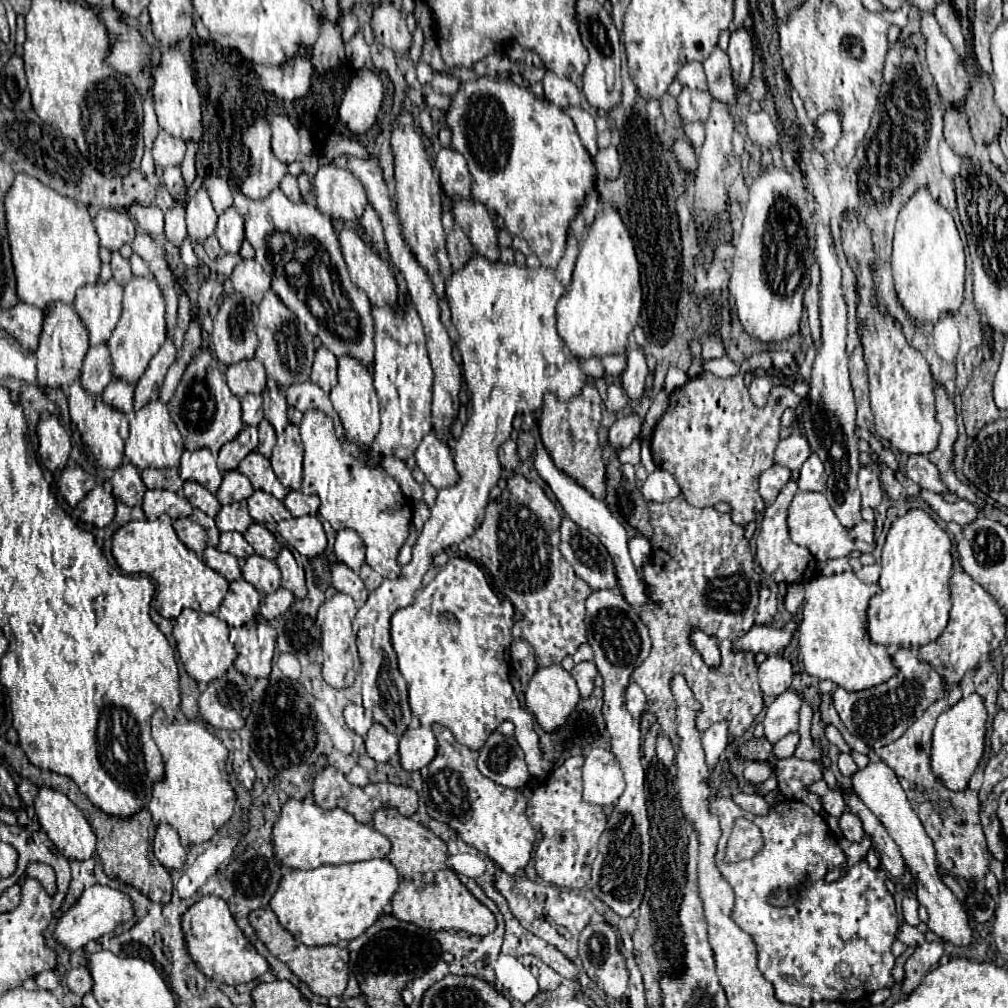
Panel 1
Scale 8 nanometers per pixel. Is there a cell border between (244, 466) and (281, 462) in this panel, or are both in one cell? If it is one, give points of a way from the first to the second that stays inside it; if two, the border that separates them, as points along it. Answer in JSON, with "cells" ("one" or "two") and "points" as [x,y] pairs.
{"cells":"two","points":[[270,459],[276,478],[278,478],[278,480],[289,490]]}

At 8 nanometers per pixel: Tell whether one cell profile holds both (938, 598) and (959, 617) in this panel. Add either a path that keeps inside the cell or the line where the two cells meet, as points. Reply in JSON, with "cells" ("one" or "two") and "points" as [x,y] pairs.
{"cells":"two","points":[[916,650],[930,642],[934,642],[947,626],[951,610],[949,581],[951,573],[953,573]]}

